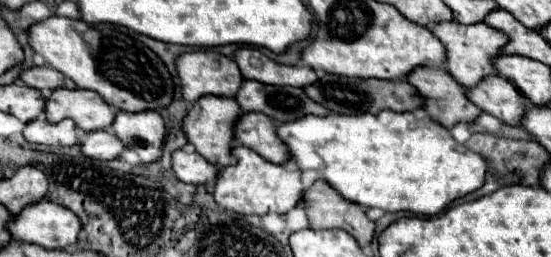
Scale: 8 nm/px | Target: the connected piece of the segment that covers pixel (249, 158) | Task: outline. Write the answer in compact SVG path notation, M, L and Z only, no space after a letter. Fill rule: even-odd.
M236 147L232 149L232 155L236 155L238 163L224 167L218 173L214 185L214 199L220 207L242 215L266 215L266 213L282 215L302 203L304 187L298 169L286 165L274 165L248 147Z

